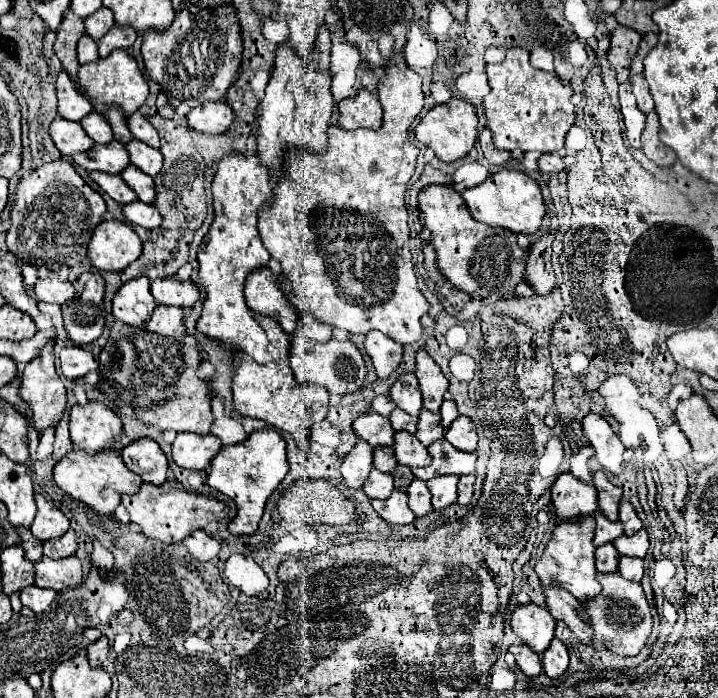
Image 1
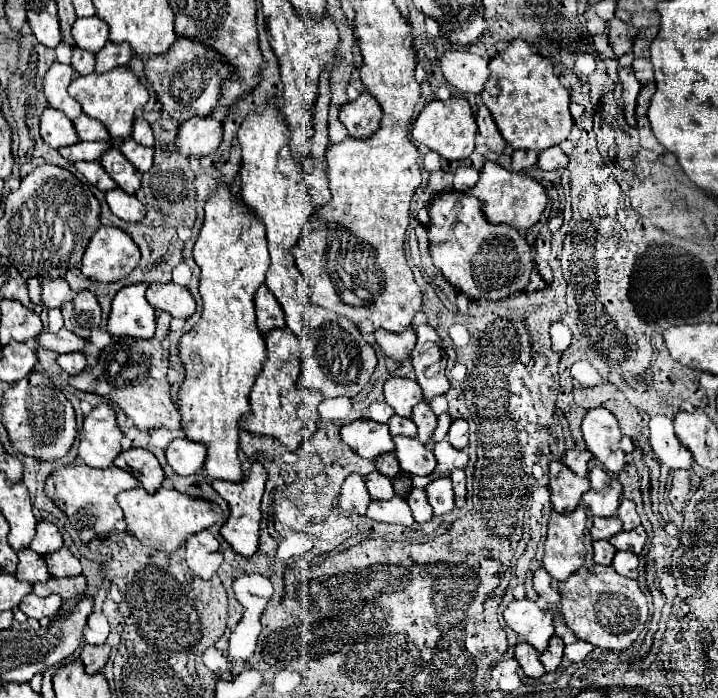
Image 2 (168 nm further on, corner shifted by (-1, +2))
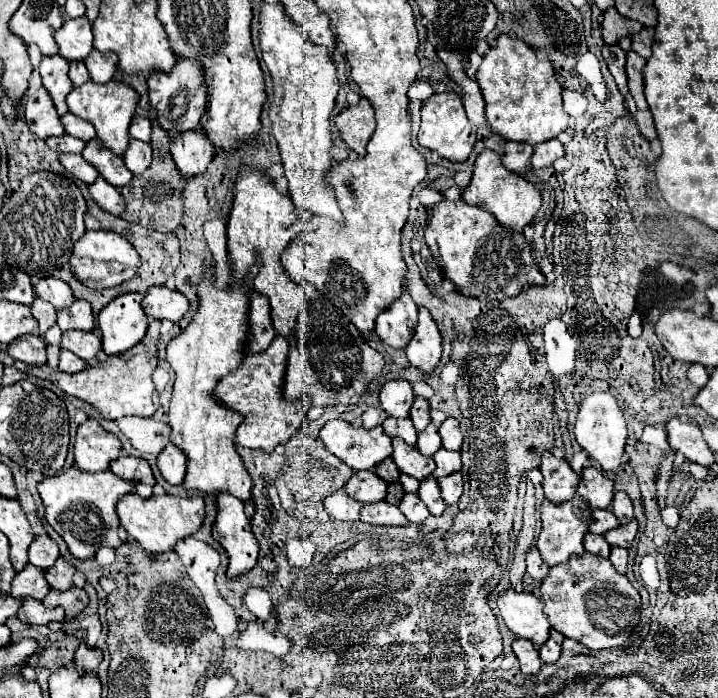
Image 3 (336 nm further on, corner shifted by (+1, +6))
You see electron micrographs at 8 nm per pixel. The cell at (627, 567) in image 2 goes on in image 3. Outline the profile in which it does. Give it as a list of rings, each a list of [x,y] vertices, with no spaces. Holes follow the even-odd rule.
[[[612,547],[612,553],[608,557],[614,565],[614,569],[618,573],[626,573],[626,565],[628,565],[628,551],[624,547]]]

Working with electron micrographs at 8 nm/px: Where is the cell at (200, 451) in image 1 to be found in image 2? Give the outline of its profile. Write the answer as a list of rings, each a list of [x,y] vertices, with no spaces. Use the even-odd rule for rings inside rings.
[[[180,437],[168,445],[166,459],[176,475],[196,475],[200,471],[200,463],[204,463],[204,447]]]

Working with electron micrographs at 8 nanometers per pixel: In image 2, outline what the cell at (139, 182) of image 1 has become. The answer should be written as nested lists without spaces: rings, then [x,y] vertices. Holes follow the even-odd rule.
[[[110,147],[108,151],[102,153],[102,157],[98,159],[98,163],[104,167],[104,171],[116,181],[116,185],[134,195],[140,187],[140,179],[142,179],[142,173],[136,171],[136,167],[132,167],[132,163],[128,163],[128,159],[124,159],[124,155],[116,149],[116,147]]]

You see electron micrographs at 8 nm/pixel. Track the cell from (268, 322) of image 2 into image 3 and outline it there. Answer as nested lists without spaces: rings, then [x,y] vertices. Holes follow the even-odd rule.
[[[250,295],[250,327],[254,331],[254,339],[250,341],[250,353],[260,353],[270,347],[272,339],[276,337],[272,319],[270,319],[270,303],[266,295]]]

